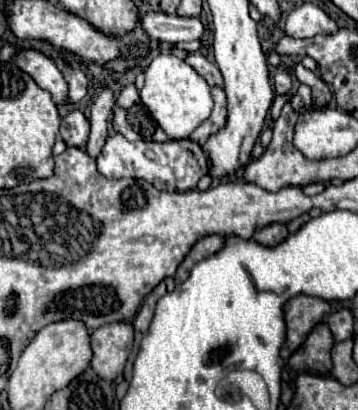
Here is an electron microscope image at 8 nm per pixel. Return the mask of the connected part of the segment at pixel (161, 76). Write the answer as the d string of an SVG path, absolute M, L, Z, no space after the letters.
M158 53L152 57L140 99L170 139L186 139L206 117L210 117L212 111L208 83L190 65L170 53Z

